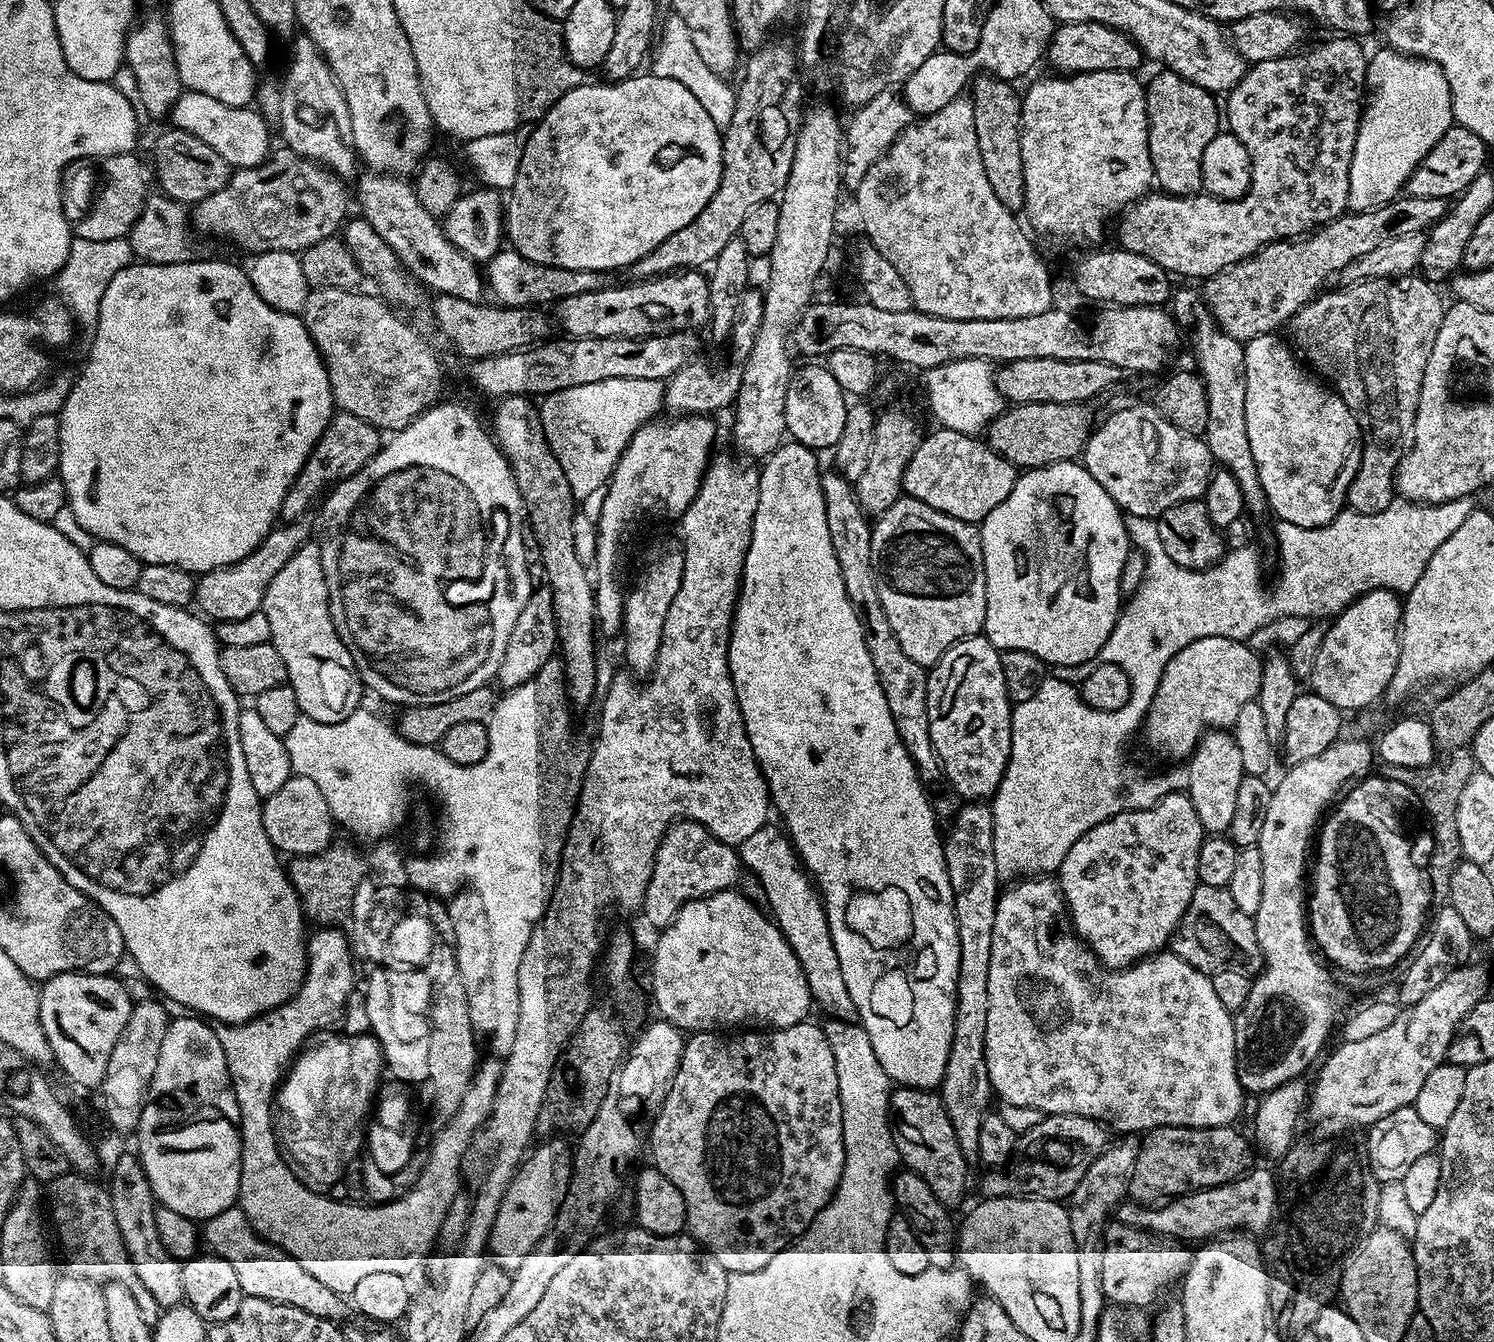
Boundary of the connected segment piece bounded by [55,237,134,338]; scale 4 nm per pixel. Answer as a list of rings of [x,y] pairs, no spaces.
[[[73,237],[66,262],[57,272],[55,280],[57,279],[56,288],[60,302],[68,308],[77,327],[84,330],[85,337],[90,338],[95,335],[102,296],[110,279],[114,278],[118,270],[127,268],[133,260],[132,245],[126,238],[97,242]]]

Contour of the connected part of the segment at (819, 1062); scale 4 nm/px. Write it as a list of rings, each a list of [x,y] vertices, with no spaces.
[[[812,1023],[771,1030],[740,1030],[735,1034],[721,1034],[719,1031],[691,1033],[680,1056],[678,1052],[674,1082],[659,1112],[655,1113],[653,1120],[656,1121],[650,1124],[646,1144],[649,1149],[652,1147],[651,1163],[659,1172],[666,1174],[666,1178],[670,1178],[670,1182],[674,1182],[674,1186],[678,1186],[678,1191],[682,1193],[682,1202],[686,1202],[686,1228],[692,1239],[729,1274],[750,1274],[754,1270],[762,1270],[762,1266],[766,1266],[774,1254],[793,1247],[794,1241],[807,1232],[819,1212],[830,1203],[836,1187],[840,1185],[846,1150],[842,1138],[842,1098],[838,1094],[838,1070],[834,1062],[834,1050],[830,1050],[823,1027],[819,1023]]]

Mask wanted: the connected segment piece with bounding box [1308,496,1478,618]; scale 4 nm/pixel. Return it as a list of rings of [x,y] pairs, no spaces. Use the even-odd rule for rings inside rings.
[[[1472,496],[1454,498],[1450,502],[1441,504],[1413,504],[1411,500],[1397,499],[1386,510],[1378,514],[1362,514],[1351,510],[1342,510],[1338,513],[1340,520],[1332,519],[1330,526],[1322,527],[1318,532],[1311,528],[1308,532],[1308,613],[1312,618],[1335,618],[1360,596],[1373,592],[1379,588],[1387,592],[1407,594],[1422,578],[1426,570],[1426,562],[1434,558],[1434,550],[1470,518],[1472,512],[1477,511],[1478,504]],[[1348,544],[1348,552],[1340,552]]]

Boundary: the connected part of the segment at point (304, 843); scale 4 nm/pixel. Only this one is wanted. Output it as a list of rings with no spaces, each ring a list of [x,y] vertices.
[[[291,775],[288,781],[263,801],[260,813],[262,826],[266,830],[266,838],[270,838],[277,853],[289,852],[289,857],[292,858],[317,856],[320,852],[327,852],[333,843],[332,811],[326,798],[322,798],[322,790],[318,790],[318,785],[310,782],[310,778]]]

